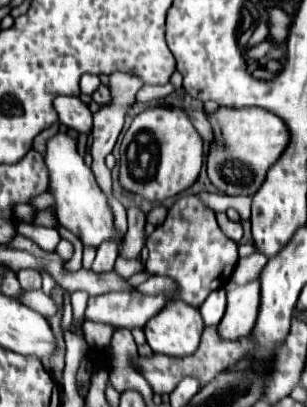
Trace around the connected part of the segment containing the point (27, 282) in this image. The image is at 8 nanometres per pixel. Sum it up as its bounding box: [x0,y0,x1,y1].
[17,269,41,289]

